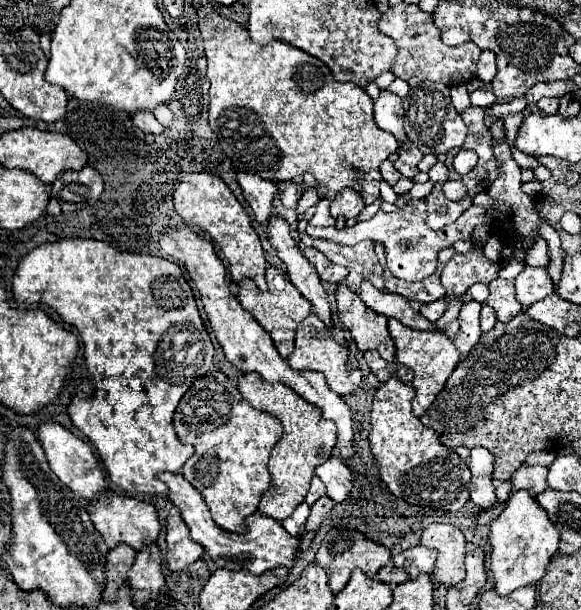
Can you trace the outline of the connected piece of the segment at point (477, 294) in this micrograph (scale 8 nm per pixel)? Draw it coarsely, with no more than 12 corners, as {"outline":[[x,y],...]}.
{"outline":[[483,283],[472,285],[463,296],[452,296],[452,302],[487,299],[488,286]]}

